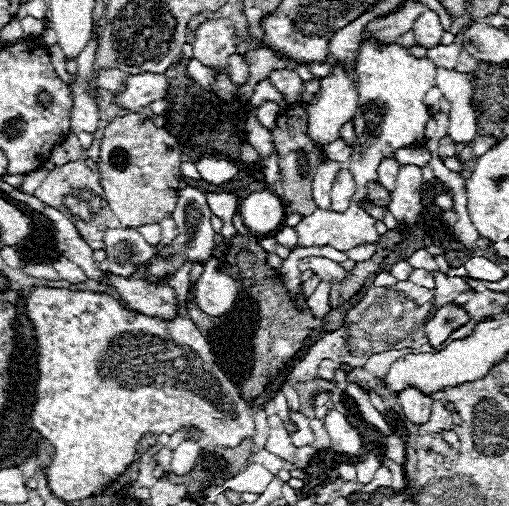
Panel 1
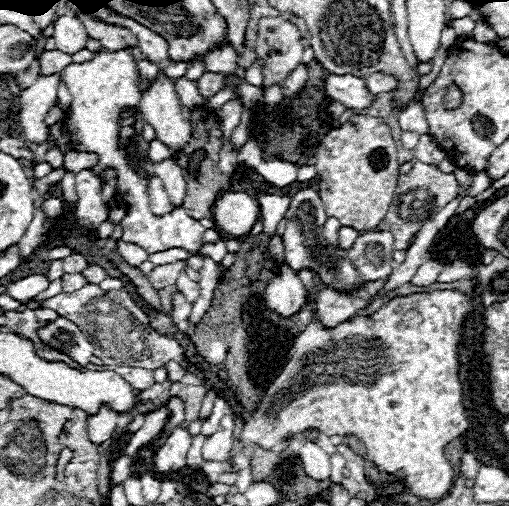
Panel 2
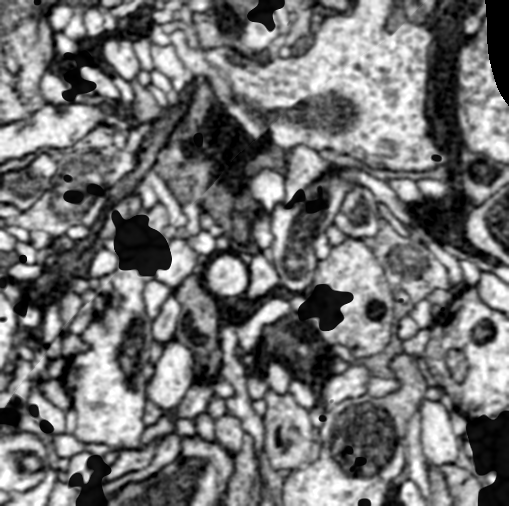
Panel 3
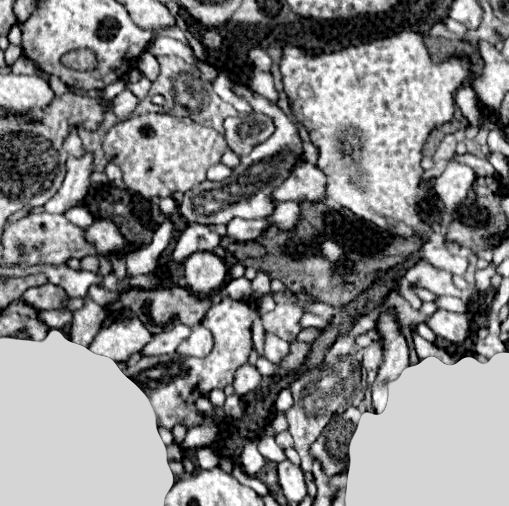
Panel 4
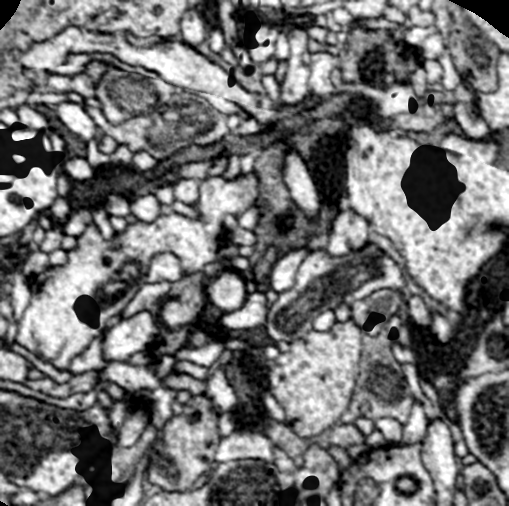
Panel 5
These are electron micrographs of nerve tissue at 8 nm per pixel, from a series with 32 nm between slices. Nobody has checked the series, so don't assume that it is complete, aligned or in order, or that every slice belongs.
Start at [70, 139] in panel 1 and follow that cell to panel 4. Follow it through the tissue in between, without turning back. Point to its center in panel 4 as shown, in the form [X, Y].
[141, 89]

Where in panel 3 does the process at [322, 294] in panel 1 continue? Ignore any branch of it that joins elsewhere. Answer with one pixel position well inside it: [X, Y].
[148, 197]

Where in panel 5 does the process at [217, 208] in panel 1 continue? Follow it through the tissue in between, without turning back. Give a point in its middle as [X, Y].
[253, 311]

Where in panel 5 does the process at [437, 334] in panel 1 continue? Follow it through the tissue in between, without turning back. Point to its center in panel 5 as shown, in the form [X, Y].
[124, 92]

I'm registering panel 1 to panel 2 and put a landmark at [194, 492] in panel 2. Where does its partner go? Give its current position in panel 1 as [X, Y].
[323, 476]

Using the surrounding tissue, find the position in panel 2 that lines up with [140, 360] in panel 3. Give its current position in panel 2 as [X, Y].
[139, 140]

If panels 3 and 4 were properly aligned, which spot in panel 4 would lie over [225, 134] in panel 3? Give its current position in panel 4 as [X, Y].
[356, 235]

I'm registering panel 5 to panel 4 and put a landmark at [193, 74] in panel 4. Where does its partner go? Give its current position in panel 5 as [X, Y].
[402, 386]

